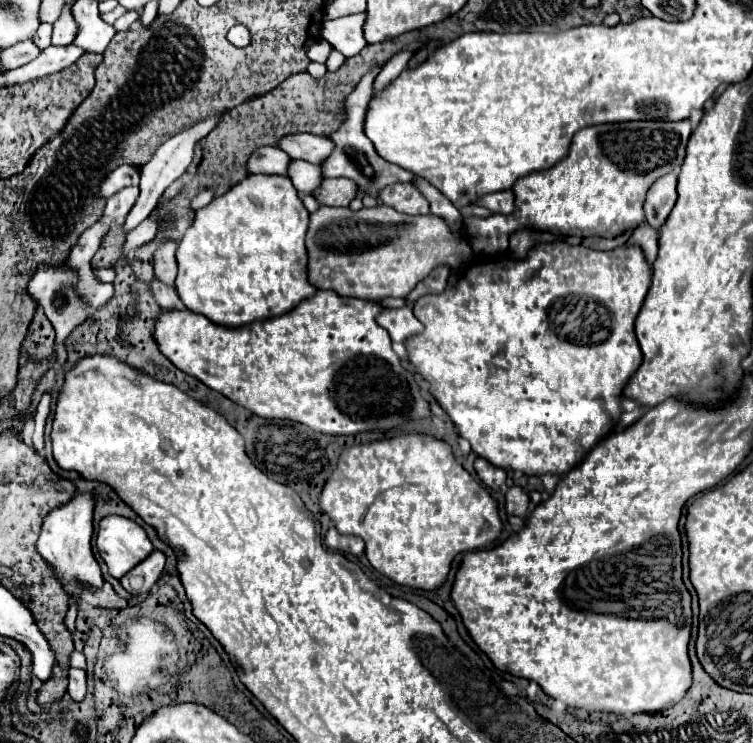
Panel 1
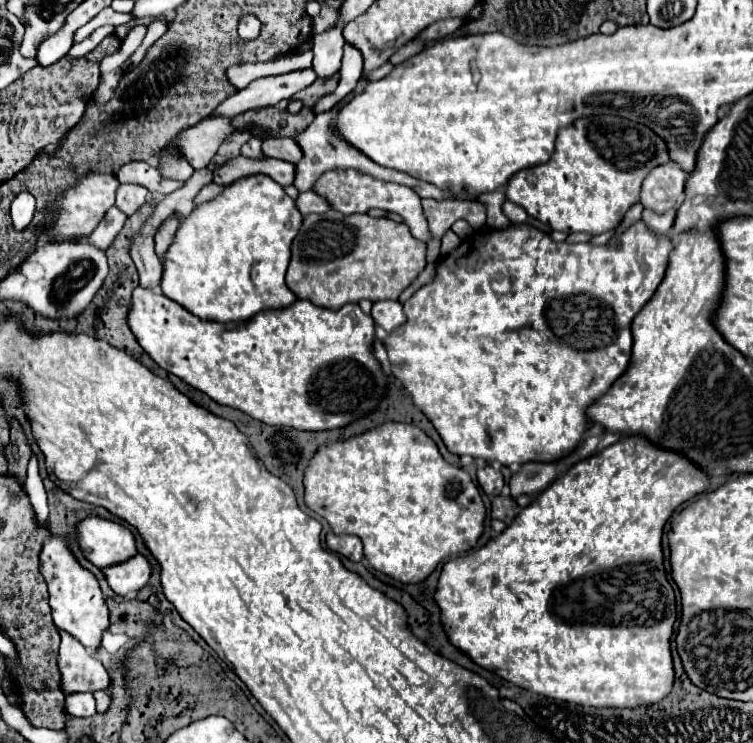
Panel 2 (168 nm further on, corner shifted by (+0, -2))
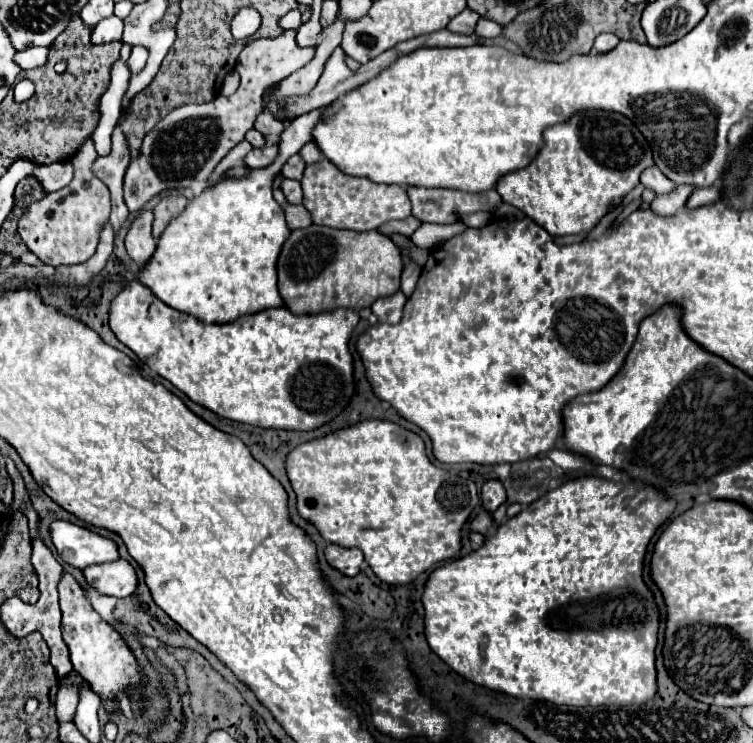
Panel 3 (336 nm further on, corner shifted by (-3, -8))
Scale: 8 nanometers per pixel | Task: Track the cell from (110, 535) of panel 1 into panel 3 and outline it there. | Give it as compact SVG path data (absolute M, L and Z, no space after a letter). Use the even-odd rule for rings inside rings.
M65 520L53 522L51 538L63 562L81 570L93 564L119 560L119 550L115 540L107 536L99 536L97 532L85 526L77 526L73 522L65 522Z

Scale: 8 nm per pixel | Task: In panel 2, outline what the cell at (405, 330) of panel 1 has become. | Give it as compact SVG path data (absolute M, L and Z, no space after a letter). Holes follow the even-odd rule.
M378 300L378 302L374 302L372 318L386 332L392 332L406 322L406 316L402 312L402 304L398 300Z

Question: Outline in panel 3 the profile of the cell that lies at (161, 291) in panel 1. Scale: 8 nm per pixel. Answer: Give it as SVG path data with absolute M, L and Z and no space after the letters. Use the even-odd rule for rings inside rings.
M143 210L137 214L137 218L133 220L133 224L125 236L127 254L139 268L145 268L149 264L149 260L157 248L157 242L151 236L151 224L153 224L153 212Z

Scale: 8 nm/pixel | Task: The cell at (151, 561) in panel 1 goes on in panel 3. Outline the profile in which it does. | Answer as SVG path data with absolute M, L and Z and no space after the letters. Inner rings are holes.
M115 560L107 564L95 564L91 568L83 570L89 586L97 588L105 596L115 596L115 598L127 598L131 596L137 586L137 572L127 560Z

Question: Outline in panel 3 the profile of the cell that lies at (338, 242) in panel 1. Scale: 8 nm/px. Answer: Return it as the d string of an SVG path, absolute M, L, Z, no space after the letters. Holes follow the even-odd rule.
M307 226L293 230L277 260L279 292L285 306L297 314L319 314L339 308L361 310L379 296L391 296L401 288L405 260L401 248L379 230L355 232L331 226Z

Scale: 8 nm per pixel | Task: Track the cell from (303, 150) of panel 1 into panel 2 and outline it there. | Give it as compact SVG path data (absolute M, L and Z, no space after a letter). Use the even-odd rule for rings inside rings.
M264 138L262 154L266 158L278 158L296 164L300 160L300 146L292 138Z

